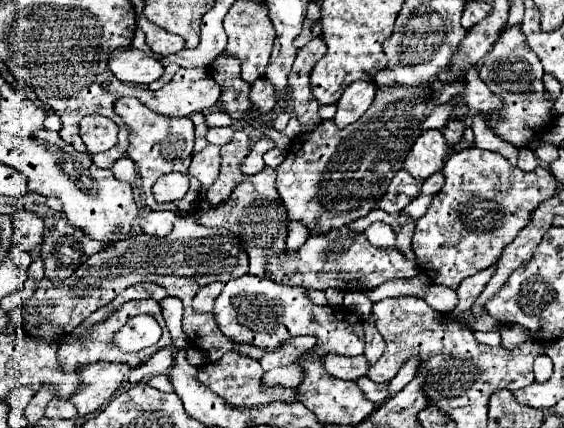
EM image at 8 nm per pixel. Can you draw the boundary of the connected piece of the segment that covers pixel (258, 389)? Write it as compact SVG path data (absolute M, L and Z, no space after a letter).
M226 352L218 362L204 362L198 366L196 380L202 382L206 388L210 388L214 394L224 398L232 406L262 406L270 402L298 402L298 390L284 388L284 386L264 386L262 384L264 370L258 360L244 356L240 352Z

